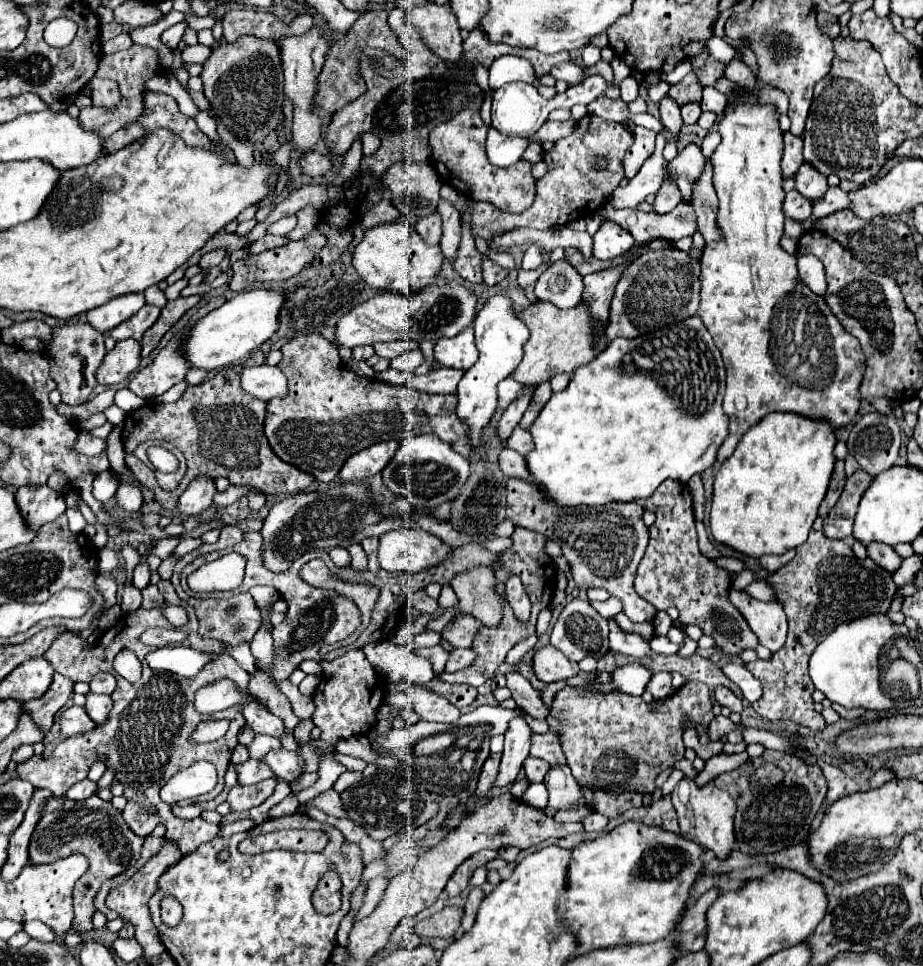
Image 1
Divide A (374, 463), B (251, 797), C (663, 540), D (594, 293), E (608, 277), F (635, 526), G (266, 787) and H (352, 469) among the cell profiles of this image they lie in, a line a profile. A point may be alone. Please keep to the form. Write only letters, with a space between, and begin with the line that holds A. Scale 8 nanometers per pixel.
A H
B G
C
D E
F

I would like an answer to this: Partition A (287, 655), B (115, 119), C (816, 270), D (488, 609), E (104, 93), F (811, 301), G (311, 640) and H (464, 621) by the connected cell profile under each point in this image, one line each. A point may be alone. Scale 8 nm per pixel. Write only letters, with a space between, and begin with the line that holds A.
A G
B
C
D
E
F
H

